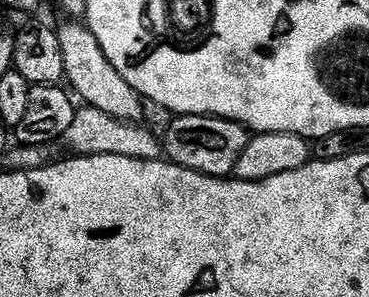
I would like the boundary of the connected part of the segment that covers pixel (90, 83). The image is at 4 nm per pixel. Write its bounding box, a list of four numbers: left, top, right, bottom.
[56,22,143,122]

